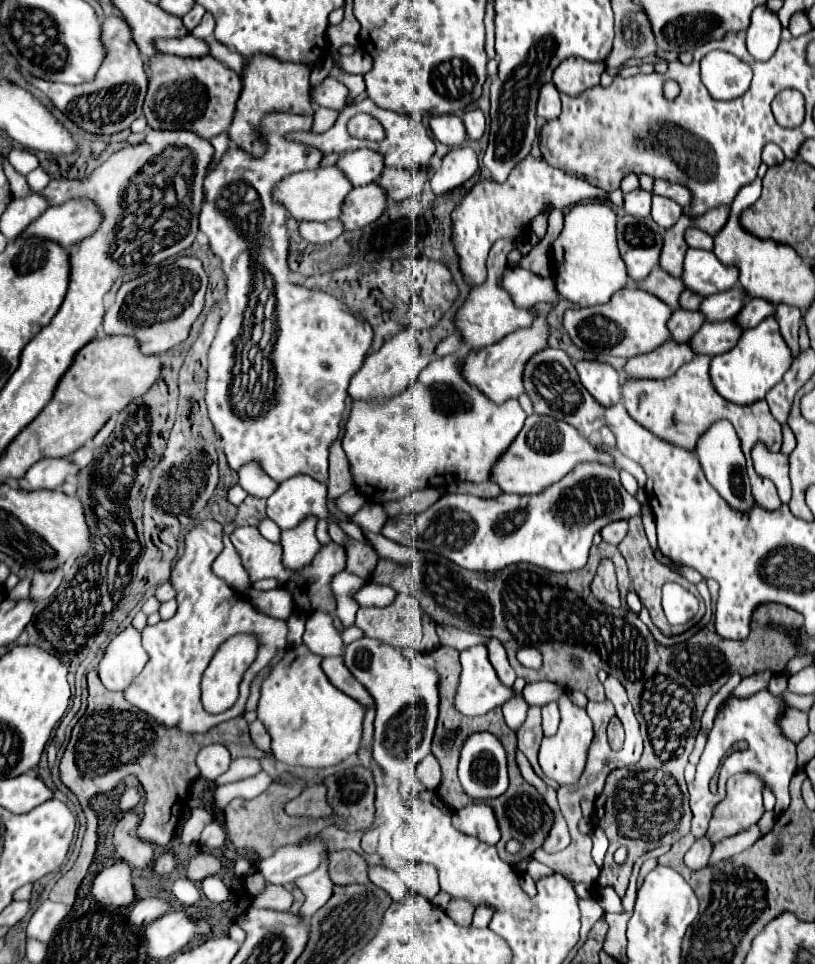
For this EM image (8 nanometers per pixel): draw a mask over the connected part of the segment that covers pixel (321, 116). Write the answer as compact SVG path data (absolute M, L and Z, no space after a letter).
M318 107L313 115L311 133L321 134L330 129L338 117L338 112L323 107Z

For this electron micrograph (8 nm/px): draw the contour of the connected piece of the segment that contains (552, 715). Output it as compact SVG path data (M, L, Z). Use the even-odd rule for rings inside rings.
M547 703L543 705L543 733L549 737L557 731L559 725L559 709L557 703Z

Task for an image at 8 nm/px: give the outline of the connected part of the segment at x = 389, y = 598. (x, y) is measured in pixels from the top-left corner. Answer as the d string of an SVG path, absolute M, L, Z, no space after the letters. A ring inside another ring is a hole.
M363 585L357 595L355 595L355 601L361 605L361 607L385 607L389 603L393 603L393 599L397 597L397 591L393 590L389 586L385 585Z

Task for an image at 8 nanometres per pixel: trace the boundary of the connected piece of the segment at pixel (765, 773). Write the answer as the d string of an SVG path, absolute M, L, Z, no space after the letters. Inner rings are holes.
M763 689L763 691L759 691L759 693L755 693L753 697L747 697L747 699L735 699L733 703L731 703L731 699L729 699L727 707L719 713L719 717L715 719L715 727L713 727L711 733L709 733L709 739L707 739L705 751L703 751L703 755L701 755L701 761L699 761L699 765L697 765L695 781L689 783L691 811L693 811L693 827L691 827L691 833L693 833L695 837L701 837L701 835L707 833L709 819L713 817L713 807L719 803L717 797L725 795L725 783L727 783L727 779L729 779L731 775L735 775L735 773L759 773L763 779L767 779L767 787L771 787L773 793L777 795L777 803L775 803L775 813L777 813L777 815L789 807L789 789L787 789L787 787L789 787L789 781L791 781L791 777L793 777L793 773L795 773L795 769L797 769L797 753L795 753L793 741L791 741L791 739L785 739L785 735L781 733L781 727L779 727L779 719L781 719L781 715L783 715L785 707L787 707L787 703L783 701L781 695L771 695L767 689ZM737 741L747 741L749 747L747 747L745 751L735 751L735 753L731 753L731 755L725 759L725 763L721 765L721 759L727 755L727 751L731 749L731 745L737 743ZM719 765L721 765L721 771L719 771L719 791L717 791L717 797L715 797L715 795L711 795L711 791L709 791L709 781L711 781L711 777L715 775L715 771L719 769Z

